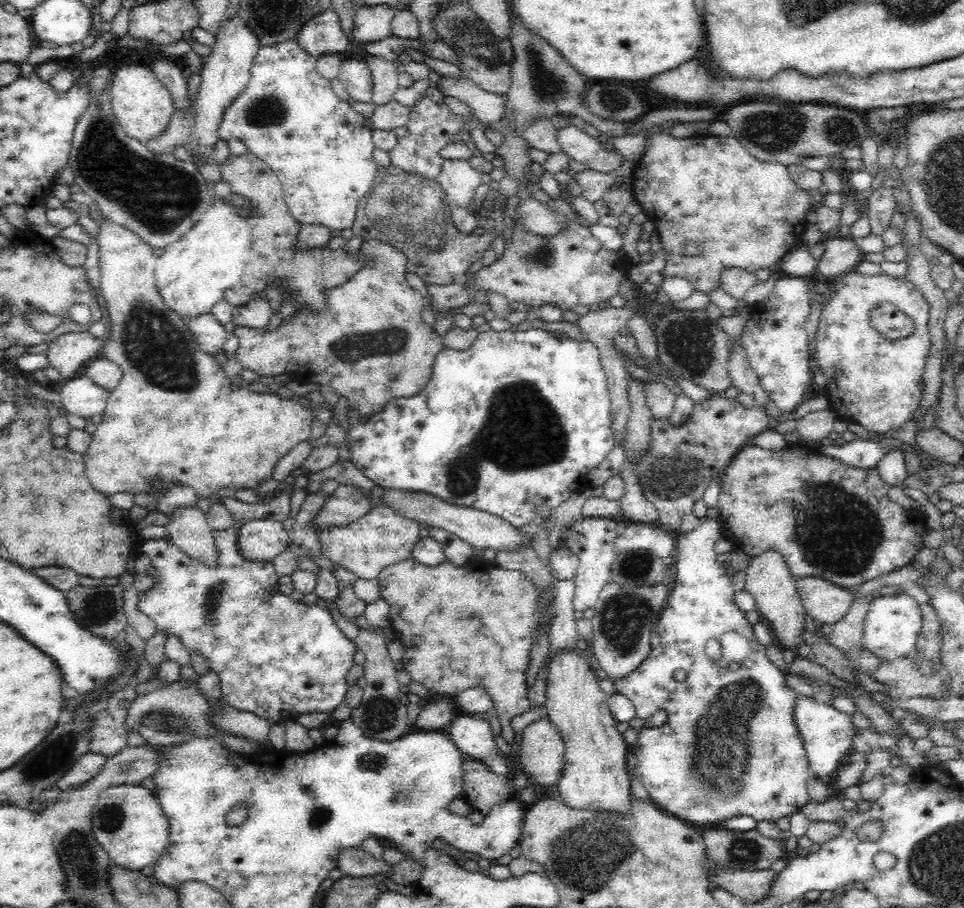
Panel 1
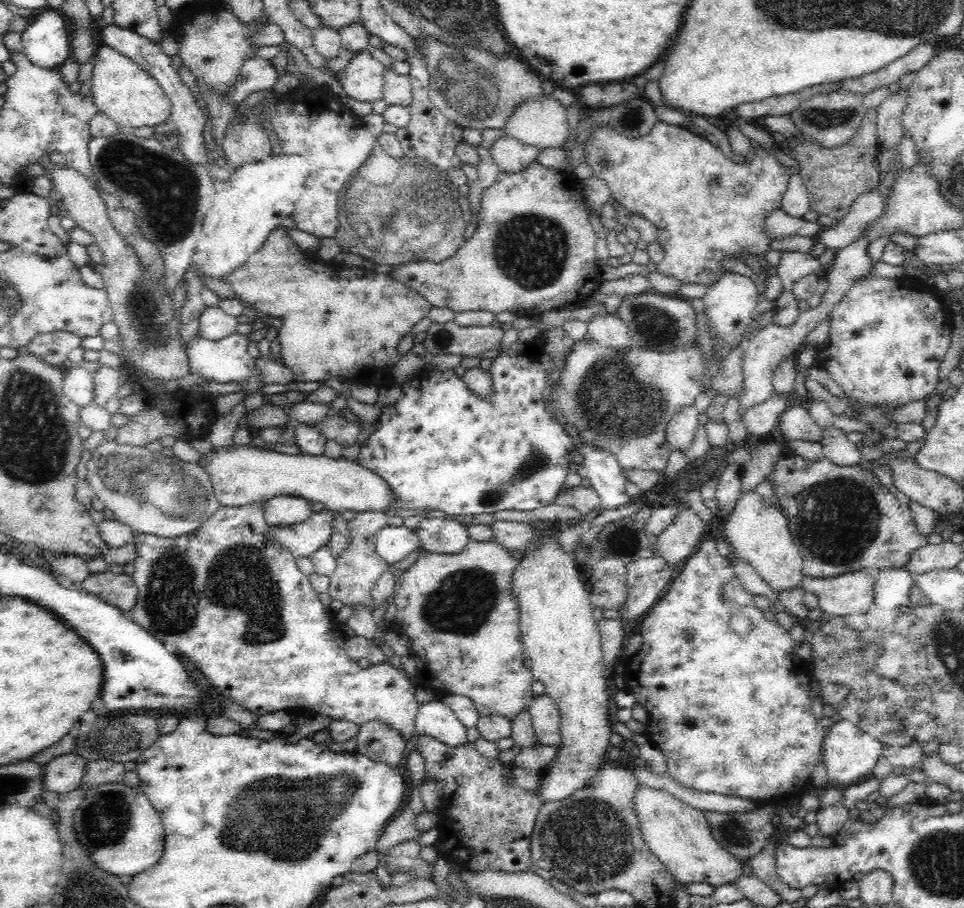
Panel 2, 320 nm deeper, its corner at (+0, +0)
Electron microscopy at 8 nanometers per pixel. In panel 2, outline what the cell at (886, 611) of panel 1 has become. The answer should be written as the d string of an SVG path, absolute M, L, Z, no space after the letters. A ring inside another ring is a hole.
M881 569L875 580L875 597L873 602L880 608L896 609L910 604L909 592L914 582L914 575L906 569Z

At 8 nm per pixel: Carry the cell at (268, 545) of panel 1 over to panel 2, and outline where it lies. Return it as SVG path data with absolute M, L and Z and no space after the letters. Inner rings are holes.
M275 496L263 504L264 518L272 526L304 522L314 511L308 500L296 496Z

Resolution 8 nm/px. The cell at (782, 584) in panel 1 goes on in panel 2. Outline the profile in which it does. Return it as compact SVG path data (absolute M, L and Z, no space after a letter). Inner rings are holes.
M755 488L740 492L734 511L724 519L724 536L732 551L731 557L750 564L775 592L801 586L803 558L788 528L787 516L778 502L770 506L762 497Z

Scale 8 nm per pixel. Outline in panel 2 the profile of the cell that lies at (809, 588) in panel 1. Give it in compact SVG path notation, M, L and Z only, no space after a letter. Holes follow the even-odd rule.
M862 569L821 579L802 574L801 587L814 592L821 610L831 616L866 614L875 597L875 580Z

